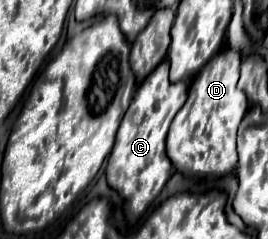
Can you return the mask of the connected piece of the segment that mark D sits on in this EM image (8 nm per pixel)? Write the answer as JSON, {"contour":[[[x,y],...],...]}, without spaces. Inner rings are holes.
{"contour":[[[225,48],[217,52],[191,82],[187,102],[173,118],[167,134],[167,156],[171,158],[175,170],[183,174],[207,176],[223,176],[225,172],[235,170],[237,126],[249,108],[247,96],[237,88],[239,64],[241,54]]]}

